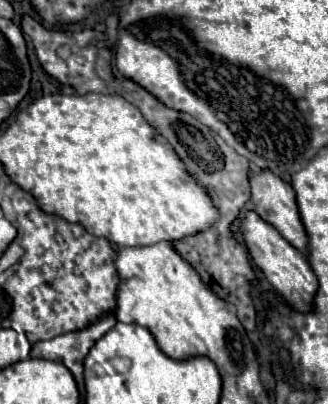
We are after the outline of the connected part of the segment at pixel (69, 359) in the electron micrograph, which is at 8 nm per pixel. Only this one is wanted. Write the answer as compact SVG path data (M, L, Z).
M106 313L94 325L88 325L86 329L64 333L64 335L58 335L54 339L48 339L48 341L38 341L32 347L30 355L32 357L40 357L40 359L52 359L52 361L64 363L70 369L70 373L74 375L74 379L82 385L82 379L84 379L84 375L82 375L84 357L88 355L90 347L104 333L108 333L114 325L116 325L114 313Z

